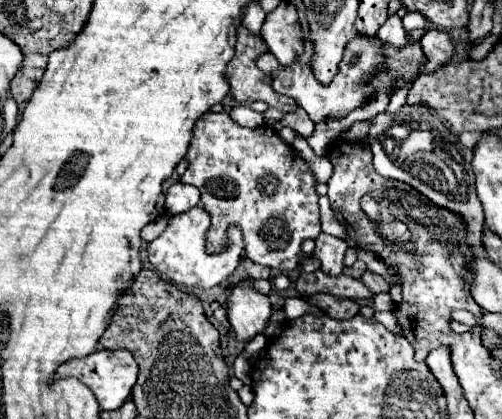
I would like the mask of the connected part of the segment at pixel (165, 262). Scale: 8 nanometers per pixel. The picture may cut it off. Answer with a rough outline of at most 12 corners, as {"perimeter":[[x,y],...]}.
{"perimeter":[[200,206],[168,218],[148,244],[150,264],[186,288],[210,290],[238,266],[240,230],[206,252]]}

